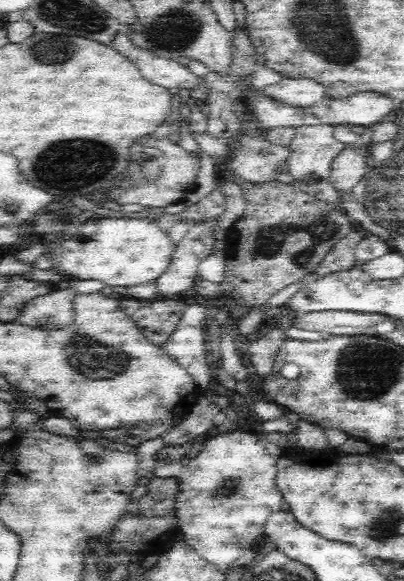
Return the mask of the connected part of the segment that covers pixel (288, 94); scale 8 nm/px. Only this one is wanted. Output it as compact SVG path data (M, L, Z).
M283 78L275 85L264 87L262 92L272 99L296 108L311 107L319 103L319 100L328 98L325 87L320 83L303 78Z

